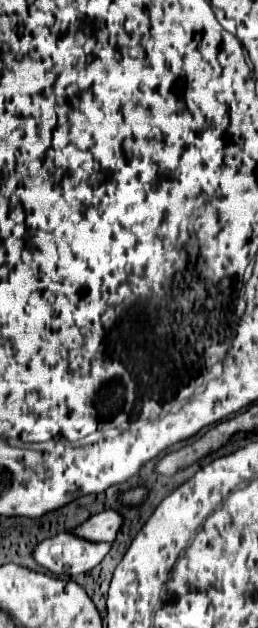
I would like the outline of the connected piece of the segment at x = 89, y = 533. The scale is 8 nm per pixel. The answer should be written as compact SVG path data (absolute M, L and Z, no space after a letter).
M106 510L106 512L94 514L90 520L70 530L70 534L84 538L88 542L114 542L120 524L122 524L122 516L114 510Z

